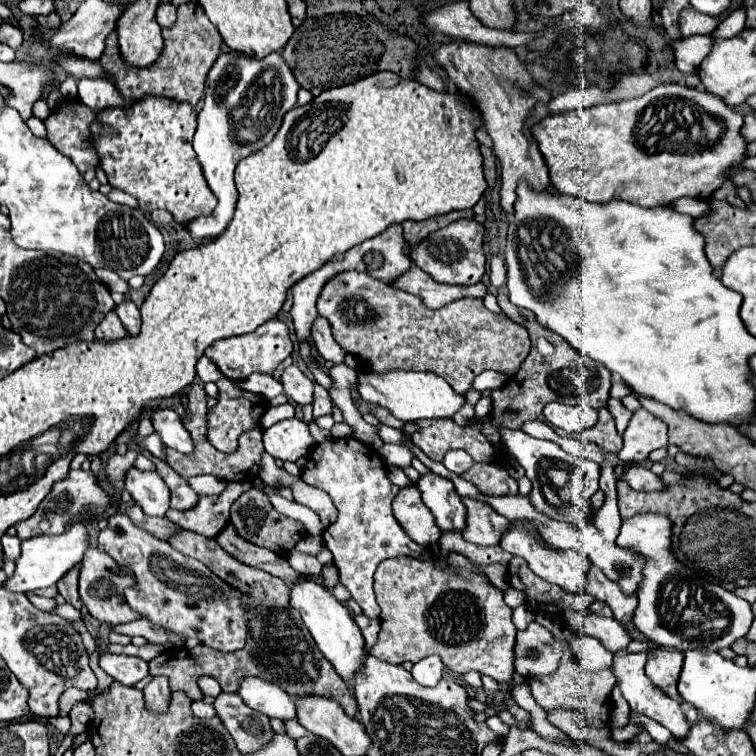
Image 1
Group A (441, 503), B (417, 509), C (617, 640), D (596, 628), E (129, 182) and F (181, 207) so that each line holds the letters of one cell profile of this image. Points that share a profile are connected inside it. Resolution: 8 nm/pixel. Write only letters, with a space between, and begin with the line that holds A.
A
B
C D
E F

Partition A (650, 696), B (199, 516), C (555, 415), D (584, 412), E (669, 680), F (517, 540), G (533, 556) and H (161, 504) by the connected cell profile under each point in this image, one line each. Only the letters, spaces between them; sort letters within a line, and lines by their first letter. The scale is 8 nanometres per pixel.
A
B
C D
E
F G
H

